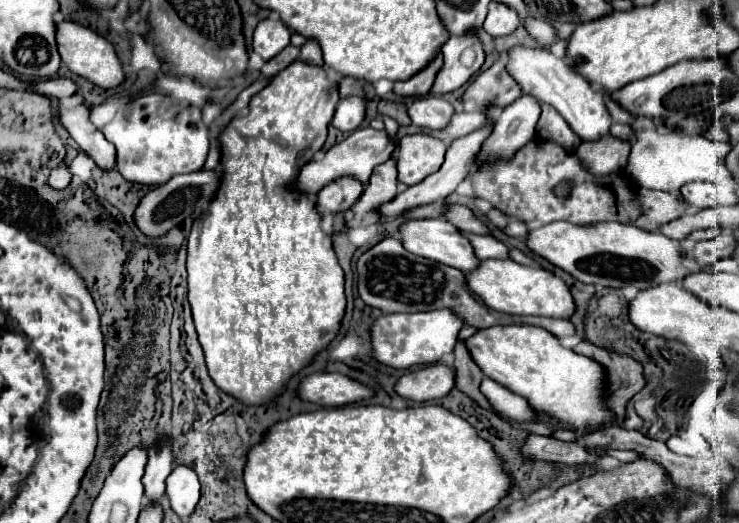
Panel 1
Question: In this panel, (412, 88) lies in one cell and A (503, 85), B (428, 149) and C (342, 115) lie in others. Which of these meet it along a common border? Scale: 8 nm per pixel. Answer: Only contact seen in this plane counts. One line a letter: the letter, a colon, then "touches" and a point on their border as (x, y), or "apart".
A: apart
B: apart
C: apart

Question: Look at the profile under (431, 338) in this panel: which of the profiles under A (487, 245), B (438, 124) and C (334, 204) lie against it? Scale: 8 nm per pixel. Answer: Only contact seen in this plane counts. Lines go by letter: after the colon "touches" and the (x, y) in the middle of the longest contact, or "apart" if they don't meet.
A: apart
B: apart
C: apart

